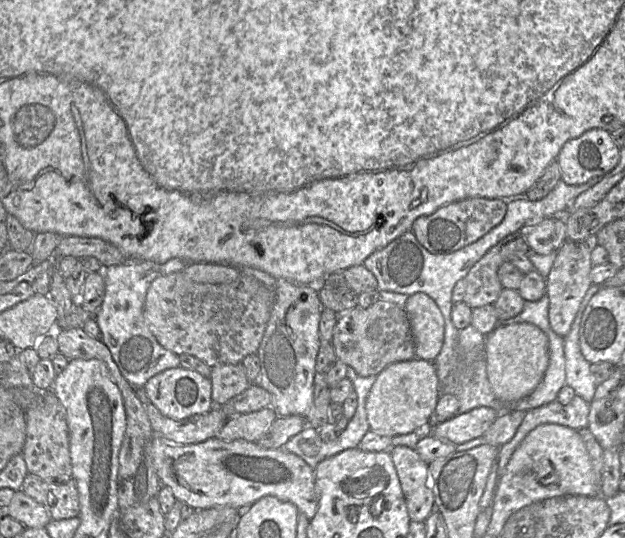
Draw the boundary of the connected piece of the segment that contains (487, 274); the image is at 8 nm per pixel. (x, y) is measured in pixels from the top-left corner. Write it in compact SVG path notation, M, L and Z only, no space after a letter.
M520 231L508 235L490 248L464 278L466 292L463 302L472 309L494 304L503 289L498 278L499 267L509 261L514 252L527 253L529 249Z

